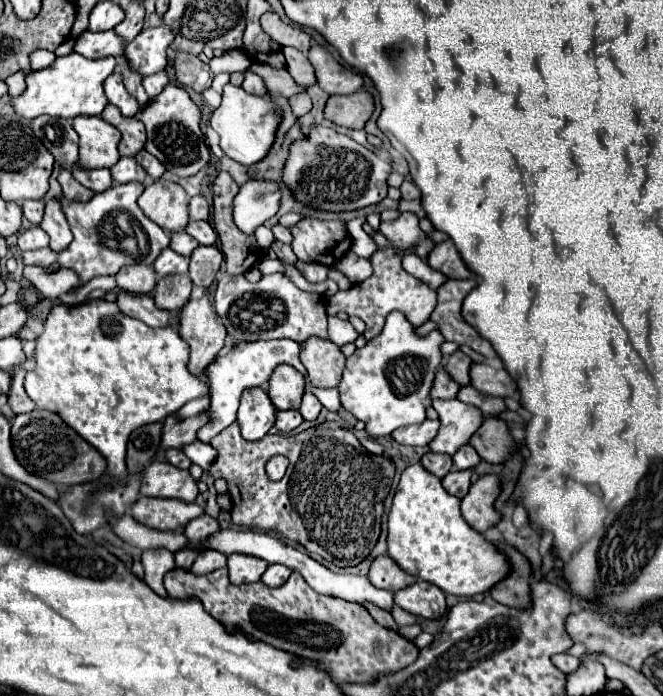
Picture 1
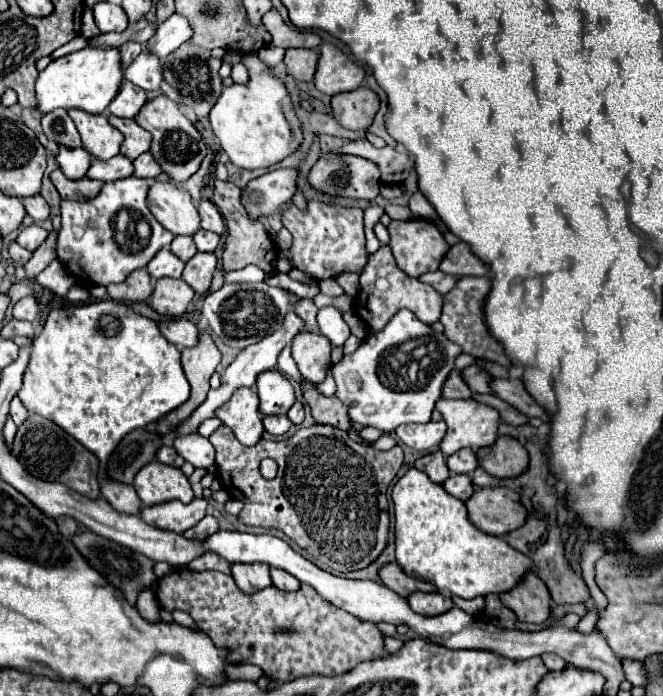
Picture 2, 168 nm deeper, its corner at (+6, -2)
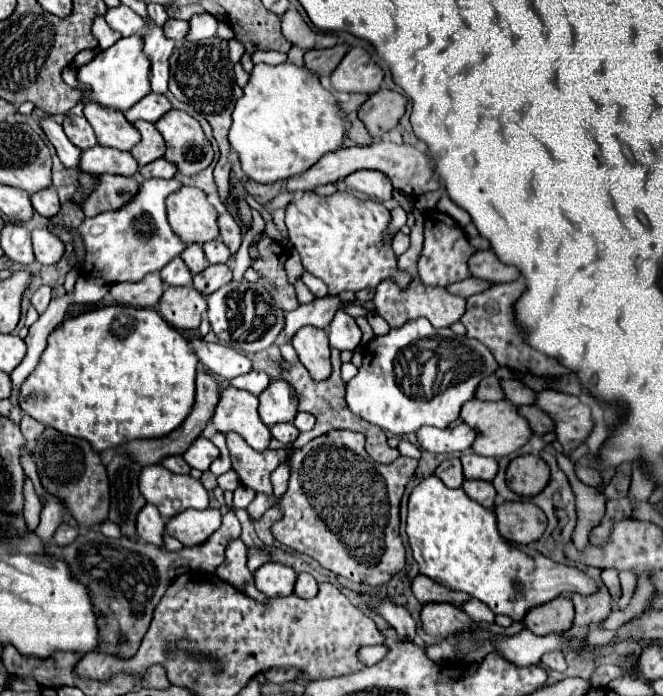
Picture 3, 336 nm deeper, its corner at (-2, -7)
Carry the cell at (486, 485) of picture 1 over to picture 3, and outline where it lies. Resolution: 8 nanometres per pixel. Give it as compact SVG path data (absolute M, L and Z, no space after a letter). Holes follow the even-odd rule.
M505 501L493 511L499 535L517 545L535 543L547 527L545 513L531 501Z

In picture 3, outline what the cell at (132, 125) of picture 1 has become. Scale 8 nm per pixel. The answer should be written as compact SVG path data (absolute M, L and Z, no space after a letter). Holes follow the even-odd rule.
M135 121L133 125L141 133L141 141L131 149L131 155L137 159L137 163L143 167L143 165L163 157L165 141L163 141L161 133L155 129L155 125L151 125L147 121Z

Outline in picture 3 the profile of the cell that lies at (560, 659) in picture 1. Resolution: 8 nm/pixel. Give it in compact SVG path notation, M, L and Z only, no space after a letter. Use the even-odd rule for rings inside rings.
M553 651L553 653L543 655L541 663L543 663L545 667L549 667L549 669L555 669L555 671L565 671L565 669L567 669L567 661L565 661L563 653L559 653L559 651Z

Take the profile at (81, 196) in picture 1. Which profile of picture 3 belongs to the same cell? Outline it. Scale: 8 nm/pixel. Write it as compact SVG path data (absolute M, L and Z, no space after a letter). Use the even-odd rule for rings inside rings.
M79 173L79 189L87 191L87 195L79 203L85 217L95 217L103 211L119 209L139 187L139 179L125 179L121 175L99 175L91 177L87 173Z

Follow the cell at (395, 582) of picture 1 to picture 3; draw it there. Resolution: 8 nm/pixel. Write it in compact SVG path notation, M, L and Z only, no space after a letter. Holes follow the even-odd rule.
M417 575L411 583L413 595L421 601L421 603L453 603L453 605L463 605L463 601L469 599L467 593L461 591L451 591L431 579L427 579L425 575Z

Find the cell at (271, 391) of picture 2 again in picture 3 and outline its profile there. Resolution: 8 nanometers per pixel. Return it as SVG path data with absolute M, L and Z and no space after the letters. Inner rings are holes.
M283 379L271 381L269 387L259 395L259 415L267 427L293 421L297 415L295 389Z

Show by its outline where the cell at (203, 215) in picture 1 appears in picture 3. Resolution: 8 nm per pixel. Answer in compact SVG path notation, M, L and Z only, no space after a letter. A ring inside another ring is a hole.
M221 213L217 223L219 223L219 239L235 253L241 245L243 227L239 225L239 221L231 213Z

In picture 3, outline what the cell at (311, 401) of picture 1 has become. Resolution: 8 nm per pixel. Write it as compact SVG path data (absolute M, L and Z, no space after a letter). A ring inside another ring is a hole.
M297 413L297 417L295 417L293 423L295 423L295 427L299 431L311 431L313 425L315 425L315 417L311 413Z

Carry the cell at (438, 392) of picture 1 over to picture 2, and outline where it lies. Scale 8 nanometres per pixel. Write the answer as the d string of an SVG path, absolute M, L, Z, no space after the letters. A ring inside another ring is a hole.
M453 370L451 376L449 376L447 382L445 382L443 398L471 398L471 396L473 396L473 392L471 392L471 388L467 386L467 382L463 380L461 370Z

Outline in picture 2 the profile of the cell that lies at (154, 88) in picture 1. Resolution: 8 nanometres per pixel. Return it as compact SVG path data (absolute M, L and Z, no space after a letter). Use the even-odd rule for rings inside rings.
M143 50L135 62L131 62L131 66L127 66L125 70L125 78L129 82L133 82L135 86L143 88L143 90L157 90L163 76L161 76L161 66L159 66L159 58L153 58L151 52Z

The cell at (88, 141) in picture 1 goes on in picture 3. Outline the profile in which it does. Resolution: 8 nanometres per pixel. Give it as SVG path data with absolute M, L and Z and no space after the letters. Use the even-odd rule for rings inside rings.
M85 103L83 113L97 135L97 143L103 147L131 151L141 139L139 131L135 131L121 111L107 111L97 103Z

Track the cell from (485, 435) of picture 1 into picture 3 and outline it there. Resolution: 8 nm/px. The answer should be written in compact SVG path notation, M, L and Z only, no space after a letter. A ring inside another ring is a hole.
M521 455L509 463L505 471L505 479L507 479L509 489L515 491L517 495L533 497L541 493L543 487L547 485L549 467L537 455Z

